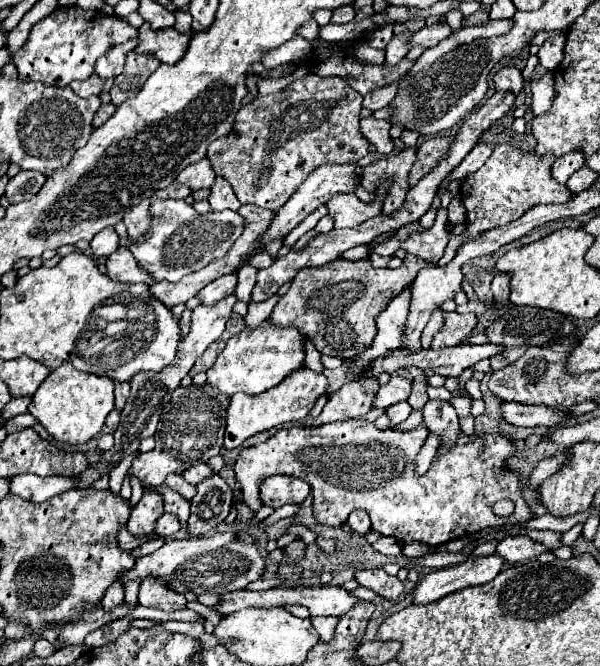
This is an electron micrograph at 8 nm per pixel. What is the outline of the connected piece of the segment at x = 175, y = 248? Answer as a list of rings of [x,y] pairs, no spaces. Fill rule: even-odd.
[[[157,200],[151,204],[151,236],[147,240],[123,238],[121,244],[127,246],[139,264],[153,276],[153,280],[177,282],[183,276],[205,268],[209,262],[223,258],[235,240],[243,234],[245,218],[235,210],[199,214],[185,200]]]

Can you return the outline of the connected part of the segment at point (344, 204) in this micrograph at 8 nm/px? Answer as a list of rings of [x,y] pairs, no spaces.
[[[385,184],[383,190],[379,190],[379,198],[373,204],[363,204],[355,194],[331,196],[331,200],[327,200],[325,206],[329,210],[329,216],[335,222],[335,228],[355,228],[365,220],[377,216],[381,212],[381,200],[387,188],[389,184]]]

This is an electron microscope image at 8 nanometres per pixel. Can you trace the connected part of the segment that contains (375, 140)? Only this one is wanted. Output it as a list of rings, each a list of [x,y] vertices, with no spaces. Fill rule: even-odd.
[[[369,116],[369,118],[361,118],[359,124],[361,124],[363,136],[365,136],[379,152],[383,152],[385,156],[393,152],[393,140],[391,140],[391,136],[389,136],[391,124],[389,124],[387,120],[377,120],[377,118]]]

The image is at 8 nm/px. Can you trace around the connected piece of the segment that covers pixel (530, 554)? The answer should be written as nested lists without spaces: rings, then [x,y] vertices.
[[[509,536],[509,538],[501,540],[497,544],[497,550],[495,550],[495,554],[503,556],[503,560],[509,562],[509,564],[535,558],[541,552],[545,552],[545,546],[531,540],[529,536]]]

